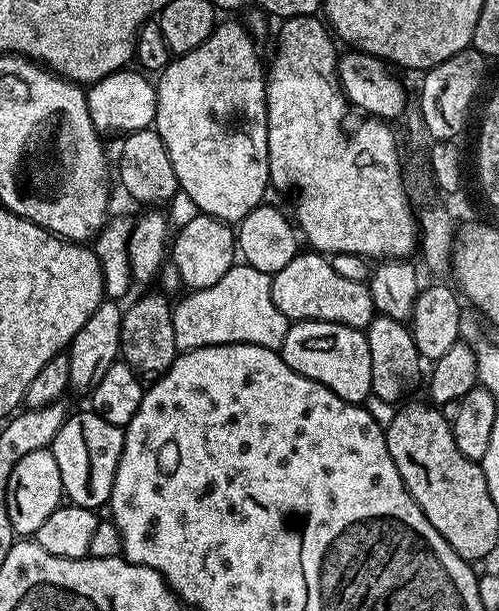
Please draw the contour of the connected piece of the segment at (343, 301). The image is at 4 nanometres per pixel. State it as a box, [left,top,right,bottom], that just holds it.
[271,252,376,331]

